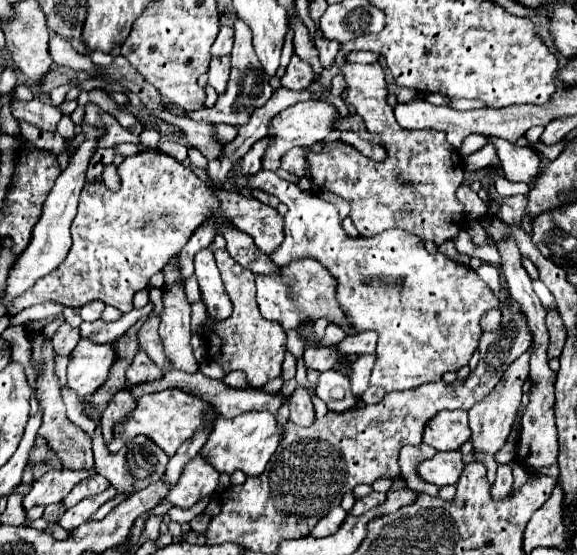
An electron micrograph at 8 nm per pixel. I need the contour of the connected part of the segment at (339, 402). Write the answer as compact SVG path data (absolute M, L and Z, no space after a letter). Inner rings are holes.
M323 371L319 375L315 393L319 399L325 401L329 411L337 411L337 413L347 411L357 403L357 399L351 393L349 379L341 377L341 373L337 373L337 371Z

